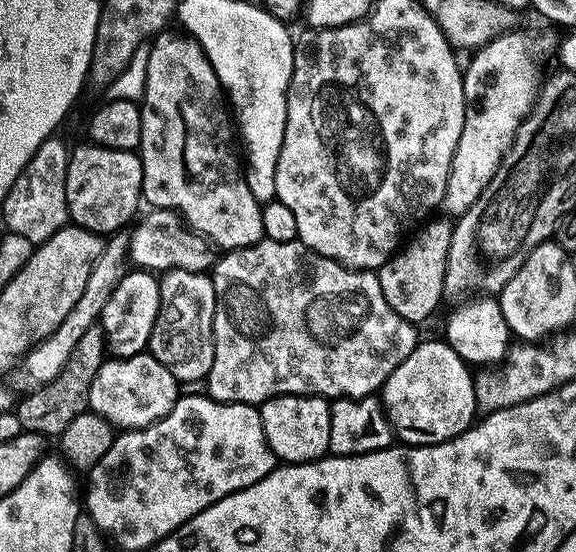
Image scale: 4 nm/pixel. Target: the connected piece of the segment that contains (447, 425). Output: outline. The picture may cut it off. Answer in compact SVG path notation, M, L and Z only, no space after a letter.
M446 341L416 342L413 353L383 382L381 398L392 432L400 444L408 447L428 447L449 441L469 430L477 419L472 368Z

